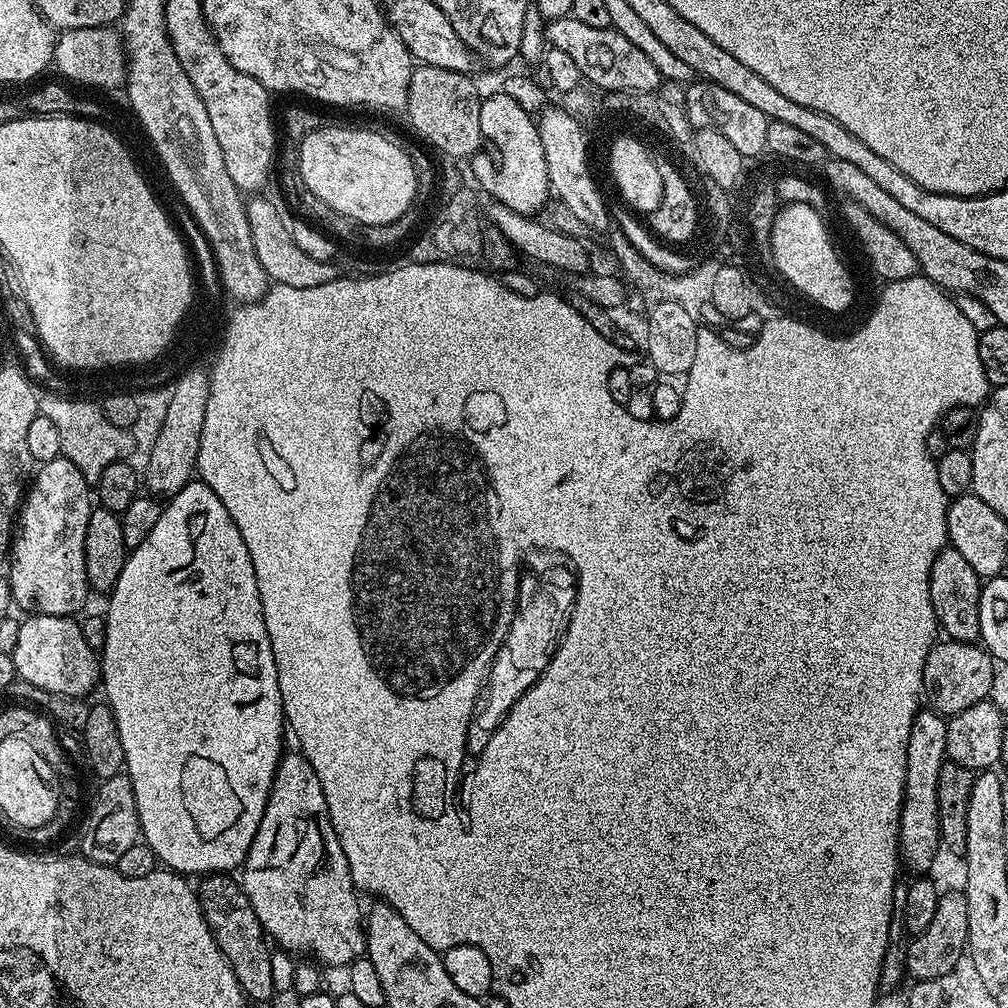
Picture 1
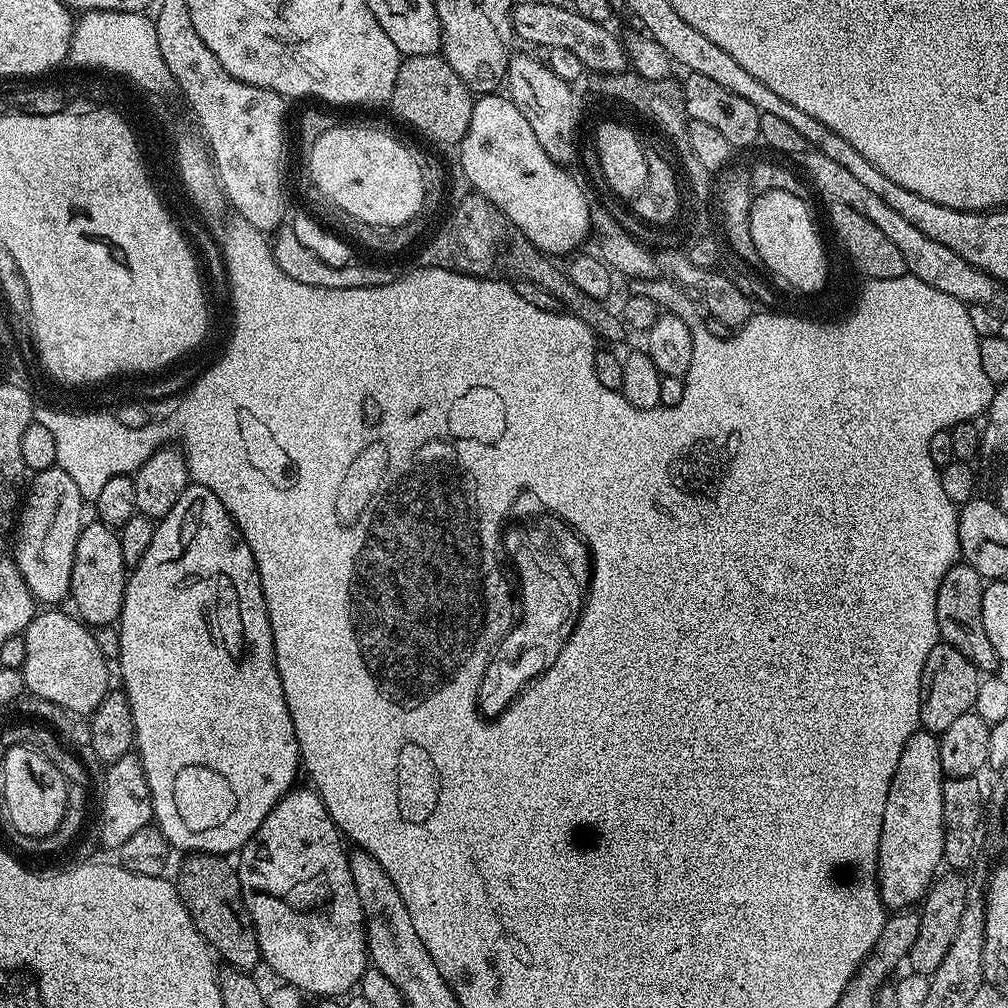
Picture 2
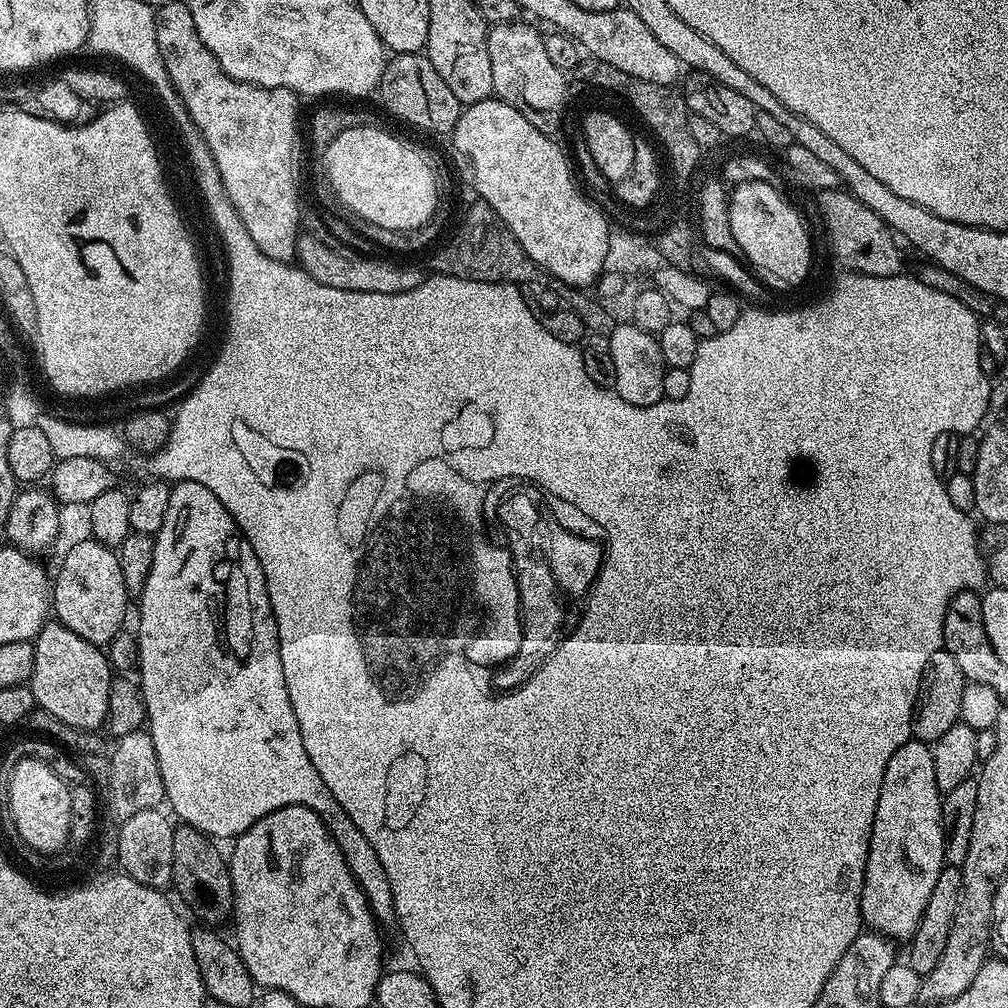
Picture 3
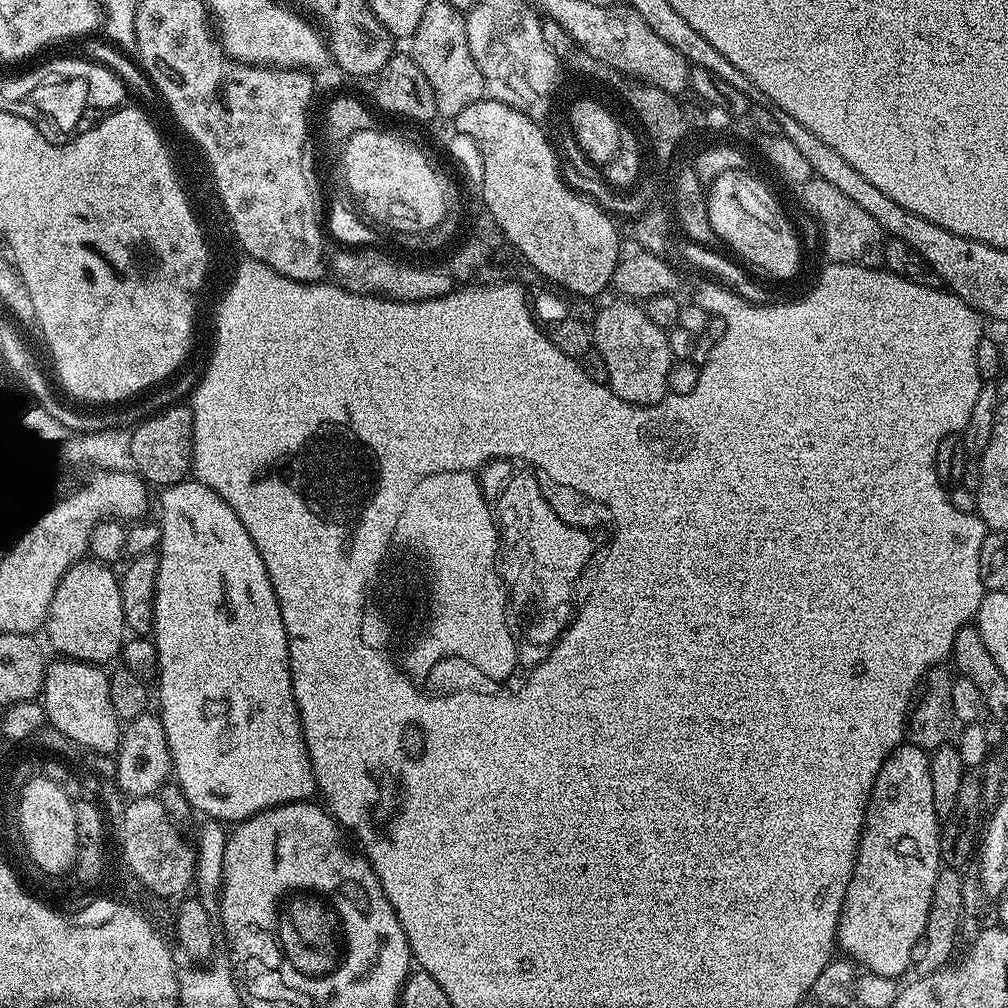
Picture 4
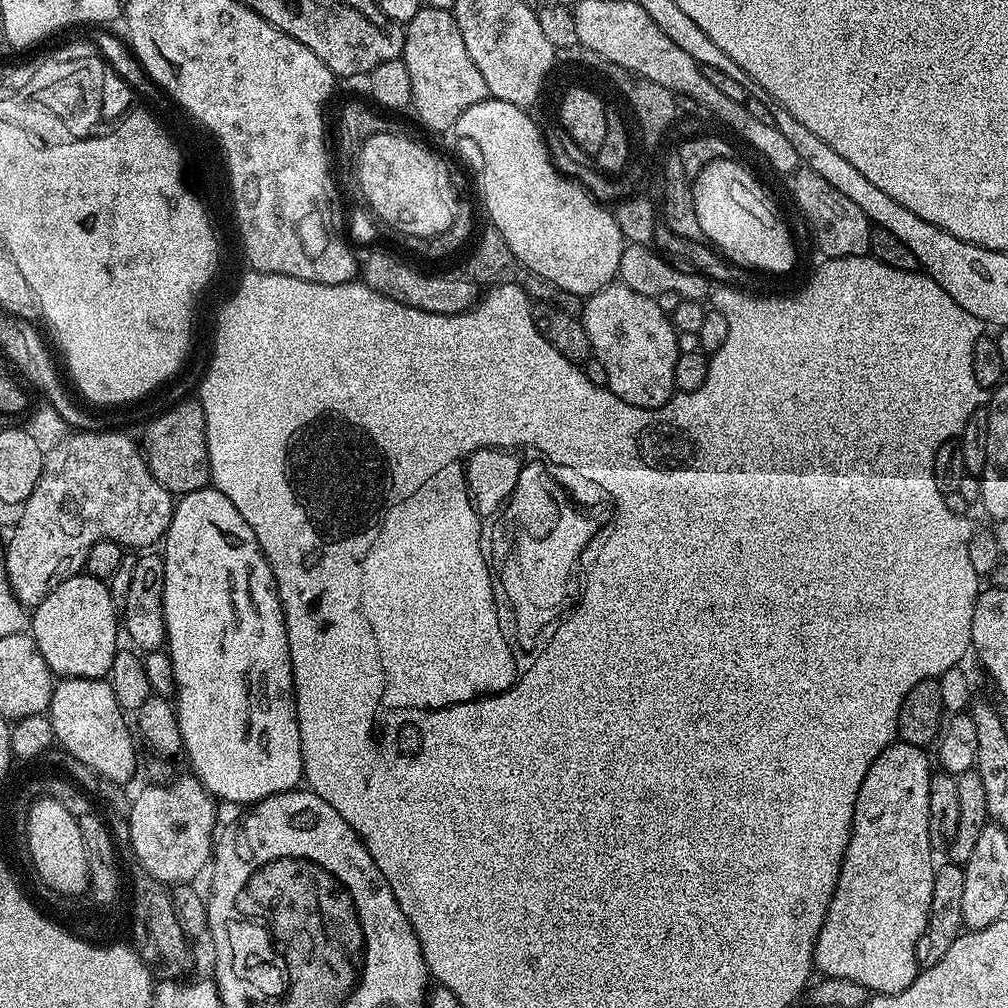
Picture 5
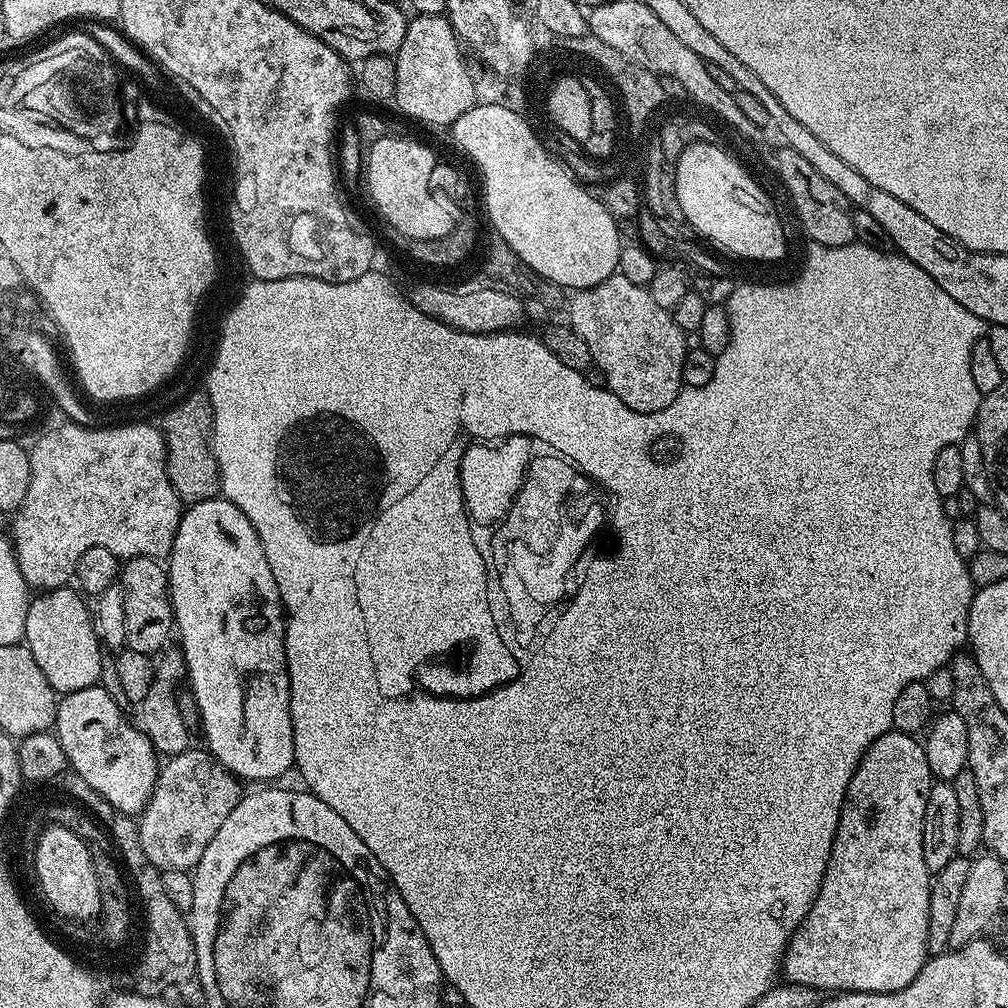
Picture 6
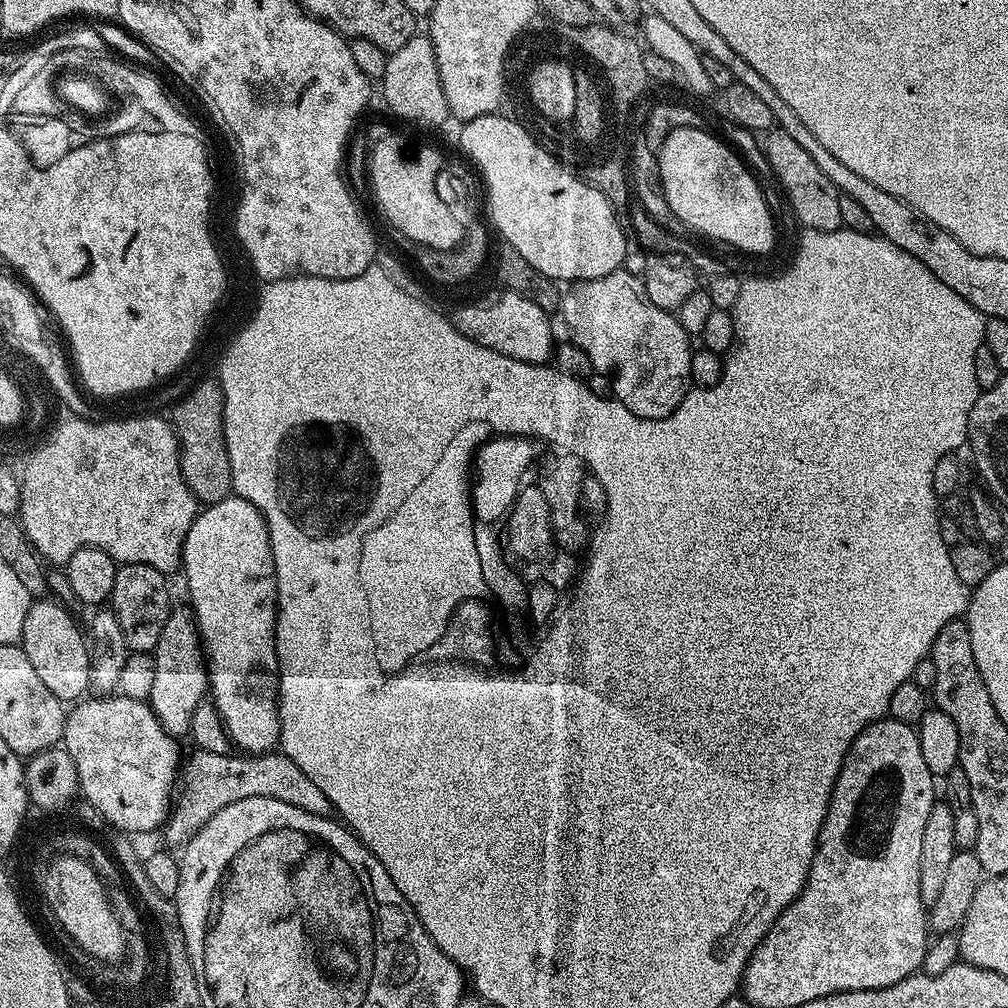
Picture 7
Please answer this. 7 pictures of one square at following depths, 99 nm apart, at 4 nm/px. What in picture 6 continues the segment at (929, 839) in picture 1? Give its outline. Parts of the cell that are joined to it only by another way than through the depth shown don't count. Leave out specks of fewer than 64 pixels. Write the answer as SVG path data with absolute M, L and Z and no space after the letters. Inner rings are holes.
M893 730L879 736L866 750L866 754L860 759L858 770L854 770L854 778L850 778L850 786L846 790L846 798L842 802L838 830L832 843L826 874L822 878L822 886L818 890L806 918L797 926L796 932L788 943L788 949L784 952L782 976L787 983L812 987L820 994L835 994L838 992L893 992L894 990L902 990L906 986L910 986L910 982L914 982L914 978L922 970L924 961L930 956L928 923L930 922L932 876L926 866L926 858L922 858L922 830L926 818L926 798L930 798L933 783L934 777L930 766L927 765L923 743L915 735Z

